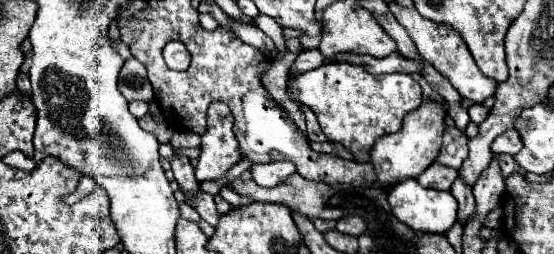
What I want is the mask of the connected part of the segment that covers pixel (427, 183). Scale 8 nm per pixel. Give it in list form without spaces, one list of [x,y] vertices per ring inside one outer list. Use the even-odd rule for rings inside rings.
[[[432,163],[420,177],[418,183],[428,189],[438,189],[438,191],[450,191],[454,179],[458,177],[458,171],[452,167],[444,167],[438,163]]]

